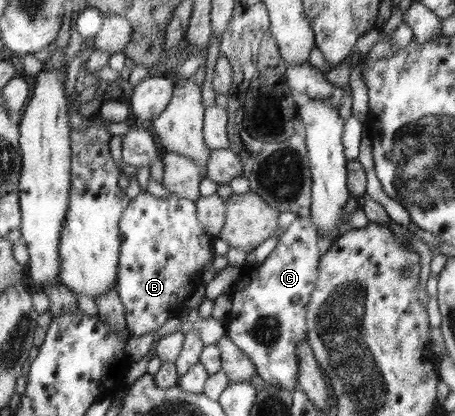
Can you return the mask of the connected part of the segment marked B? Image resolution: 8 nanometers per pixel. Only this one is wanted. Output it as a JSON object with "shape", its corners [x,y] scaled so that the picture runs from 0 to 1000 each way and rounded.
{"shape":[[[314,462],[305,464],[301,474],[292,476],[284,486],[284,505],[275,502],[275,524],[266,524],[266,553],[264,563],[275,563],[275,591],[264,591],[264,613],[266,613],[266,668],[257,668],[255,692],[262,719],[270,731],[275,745],[277,784],[288,800],[288,808],[308,810],[319,803],[336,798],[336,793],[349,793],[371,764],[385,764],[393,760],[389,745],[398,745],[411,721],[420,719],[424,702],[429,697],[440,697],[446,688],[446,659],[453,647],[459,625],[468,620],[466,606],[466,582],[470,577],[464,565],[448,553],[448,546],[440,541],[437,522],[433,517],[433,495],[431,483],[424,478],[389,476],[387,471],[376,471],[369,476],[343,476],[330,464]]]}

